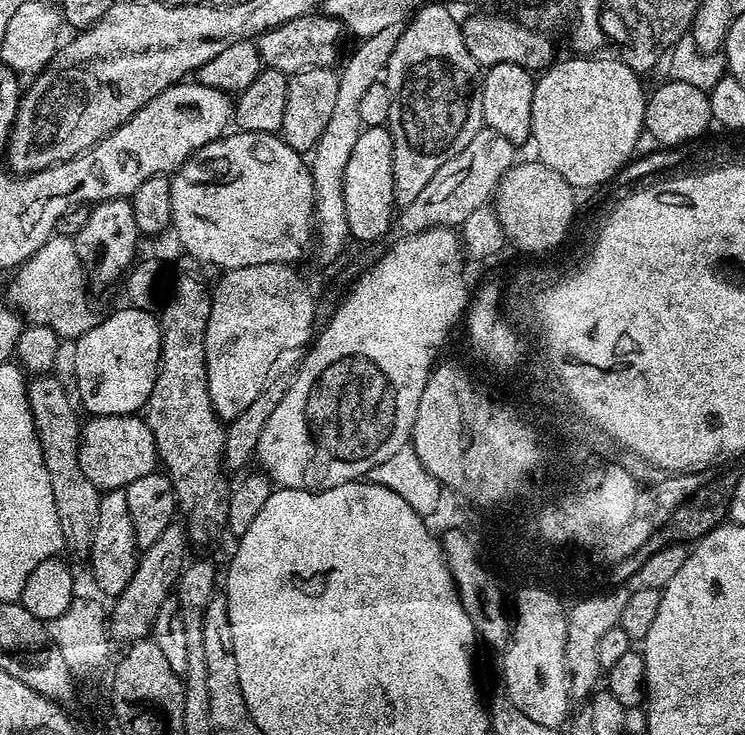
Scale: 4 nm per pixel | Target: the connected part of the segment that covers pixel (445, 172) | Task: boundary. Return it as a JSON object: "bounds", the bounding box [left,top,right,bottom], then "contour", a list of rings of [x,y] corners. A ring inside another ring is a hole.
{"bounds":[398,127,517,236],"contour":[[[483,127],[474,138],[470,138],[470,146],[462,150],[462,154],[454,154],[446,166],[442,166],[426,182],[422,194],[414,202],[403,205],[398,212],[398,228],[404,236],[412,236],[416,232],[425,232],[427,228],[450,228],[463,226],[466,218],[474,214],[474,210],[485,207],[493,199],[501,178],[517,163],[517,145],[512,144],[502,134],[490,127]]]}

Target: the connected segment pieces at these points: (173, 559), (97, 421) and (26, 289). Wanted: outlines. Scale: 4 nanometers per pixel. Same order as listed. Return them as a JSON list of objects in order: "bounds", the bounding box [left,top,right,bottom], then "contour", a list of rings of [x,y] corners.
[{"bounds":[108,522,188,646],"contour":[[[173,522],[154,545],[143,549],[137,559],[134,578],[127,584],[126,590],[115,597],[114,608],[111,607],[110,610],[108,632],[115,643],[118,641],[123,646],[128,646],[134,641],[145,639],[151,633],[158,608],[173,593],[179,583],[180,573],[186,566],[186,546],[188,547],[188,539],[185,525]]]},{"bounds":[80,415,159,491],"contour":[[[141,415],[95,416],[80,429],[82,474],[86,474],[86,478],[90,478],[101,491],[128,487],[138,478],[154,472],[159,460],[153,432]]]},{"bounds":[7,235,94,338],"contour":[[[51,235],[48,241],[29,260],[11,273],[7,299],[28,324],[46,326],[61,338],[75,338],[86,334],[94,323],[88,305],[86,277],[71,236]]]}]

